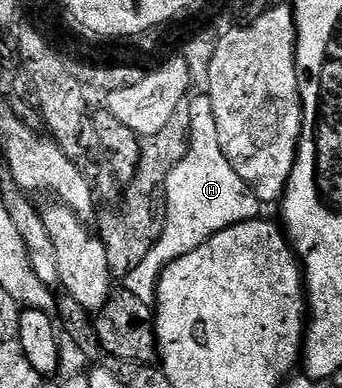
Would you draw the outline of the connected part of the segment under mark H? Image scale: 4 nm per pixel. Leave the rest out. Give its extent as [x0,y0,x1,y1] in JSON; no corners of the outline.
[124,94,260,300]

